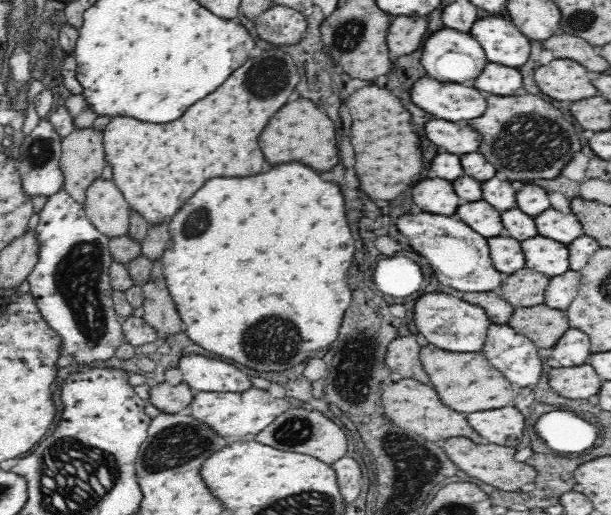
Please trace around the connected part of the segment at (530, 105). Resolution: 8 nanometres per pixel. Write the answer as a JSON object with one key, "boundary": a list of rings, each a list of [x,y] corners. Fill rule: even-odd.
{"boundary":[[[493,95],[487,99],[487,111],[469,125],[483,135],[479,153],[509,179],[553,179],[569,163],[571,155],[581,149],[575,125],[549,101],[535,95]]]}

